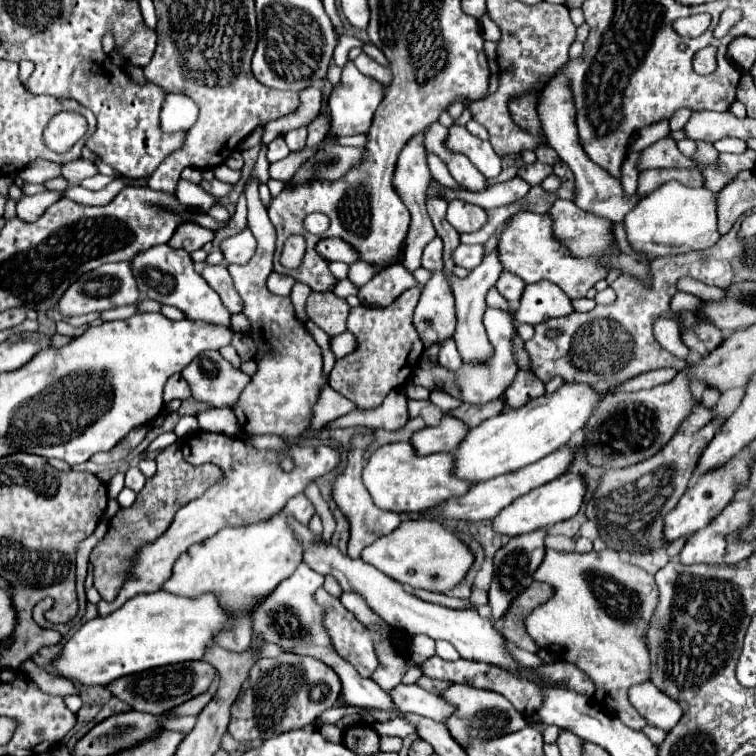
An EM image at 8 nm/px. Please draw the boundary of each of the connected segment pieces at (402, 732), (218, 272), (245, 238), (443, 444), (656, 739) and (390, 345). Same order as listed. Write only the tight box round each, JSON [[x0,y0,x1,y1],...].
[[373,718,415,738],[201,264,243,312],[220,227,257,264],[411,414,469,454],[641,726,667,746],[331,288,423,410]]

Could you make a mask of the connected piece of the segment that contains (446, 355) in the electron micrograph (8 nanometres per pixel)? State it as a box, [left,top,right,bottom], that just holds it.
[437,338,461,370]

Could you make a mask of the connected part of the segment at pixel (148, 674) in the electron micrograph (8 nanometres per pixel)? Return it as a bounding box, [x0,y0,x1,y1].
[107,662,215,714]

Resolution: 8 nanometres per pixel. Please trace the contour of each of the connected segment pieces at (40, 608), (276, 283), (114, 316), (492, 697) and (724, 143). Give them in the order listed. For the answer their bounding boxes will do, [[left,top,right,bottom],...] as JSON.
[[33,598,53,628],[267,272,295,296],[99,306,137,320],[441,684,527,746],[713,138,747,154]]

